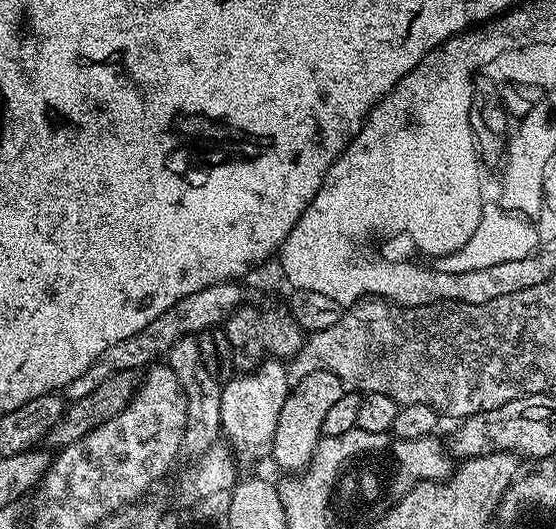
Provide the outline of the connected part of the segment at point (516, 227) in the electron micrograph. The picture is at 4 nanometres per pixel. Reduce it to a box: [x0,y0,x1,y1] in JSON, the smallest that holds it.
[435,203,539,274]

